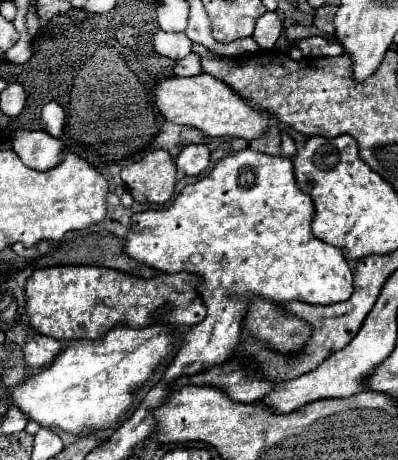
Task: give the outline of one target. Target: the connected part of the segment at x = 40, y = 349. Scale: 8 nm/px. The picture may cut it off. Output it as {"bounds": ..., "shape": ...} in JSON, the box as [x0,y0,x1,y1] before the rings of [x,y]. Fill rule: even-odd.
{"bounds":[23,333,61,369],"shape":[[[41,333],[27,335],[25,343],[23,343],[25,363],[33,369],[47,365],[55,357],[55,353],[59,353],[59,351],[61,351],[61,343],[57,339],[41,335]]]}

